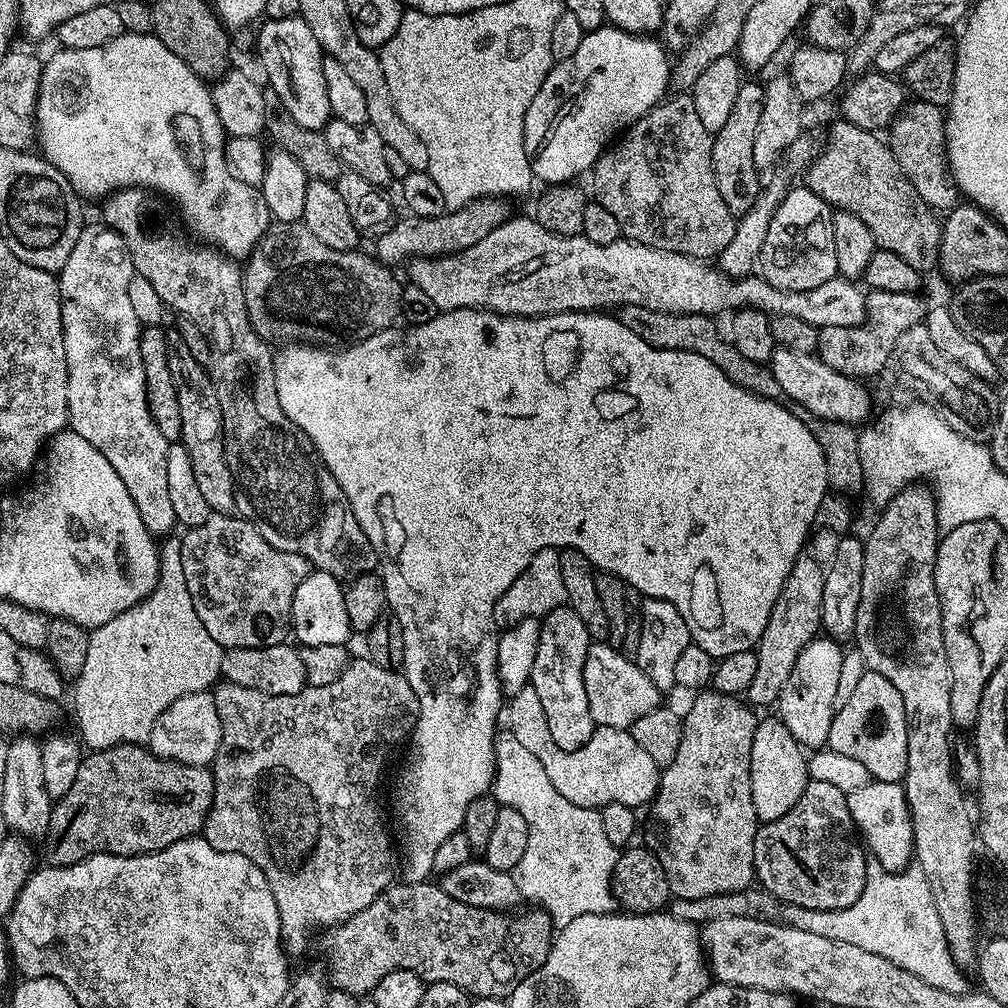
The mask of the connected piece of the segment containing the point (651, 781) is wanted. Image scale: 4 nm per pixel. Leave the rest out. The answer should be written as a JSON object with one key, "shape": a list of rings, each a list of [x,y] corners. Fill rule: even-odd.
{"shape":[[[530,686],[518,690],[518,694],[514,694],[507,701],[506,720],[507,716],[507,731],[512,732],[514,738],[518,738],[518,742],[522,742],[522,746],[526,746],[526,750],[530,750],[530,754],[534,754],[534,758],[538,758],[538,762],[542,762],[542,766],[546,769],[546,775],[550,777],[550,782],[554,782],[554,790],[558,790],[558,794],[562,794],[562,798],[574,802],[574,806],[599,810],[608,804],[622,802],[622,806],[640,810],[651,805],[652,799],[656,797],[656,791],[660,785],[661,765],[656,764],[654,758],[650,758],[650,754],[646,754],[646,750],[642,750],[642,746],[638,746],[638,742],[634,742],[631,731],[622,728],[597,727],[596,731],[592,733],[592,737],[581,748],[566,752],[549,738],[546,714],[542,714],[542,702],[538,698],[538,693]]]}

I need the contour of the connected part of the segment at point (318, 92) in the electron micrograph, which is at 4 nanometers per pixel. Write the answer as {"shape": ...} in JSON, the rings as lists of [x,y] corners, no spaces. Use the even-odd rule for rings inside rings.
{"shape":[[[300,16],[265,19],[259,28],[256,48],[260,51],[260,64],[268,75],[267,87],[272,88],[278,98],[282,98],[282,106],[290,110],[298,126],[306,126],[306,130],[315,132],[321,131],[332,119],[332,111],[326,95],[326,77],[322,74],[326,57],[318,38],[314,38],[310,26],[306,26]]]}

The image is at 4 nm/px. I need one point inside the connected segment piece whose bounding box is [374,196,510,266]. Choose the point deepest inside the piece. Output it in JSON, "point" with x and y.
{"point":[411,236]}

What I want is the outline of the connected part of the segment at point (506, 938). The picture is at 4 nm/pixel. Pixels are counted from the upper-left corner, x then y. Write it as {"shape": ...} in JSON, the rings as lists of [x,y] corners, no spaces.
{"shape":[[[394,882],[366,910],[358,910],[348,920],[325,931],[324,956],[328,959],[326,976],[337,992],[349,992],[357,998],[367,997],[394,970],[410,970],[428,984],[450,982],[468,993],[469,997],[507,997],[531,972],[546,962],[554,939],[552,920],[539,906],[528,906],[525,912],[495,912],[489,908],[466,906],[458,898],[450,898],[439,883],[409,884]]]}

